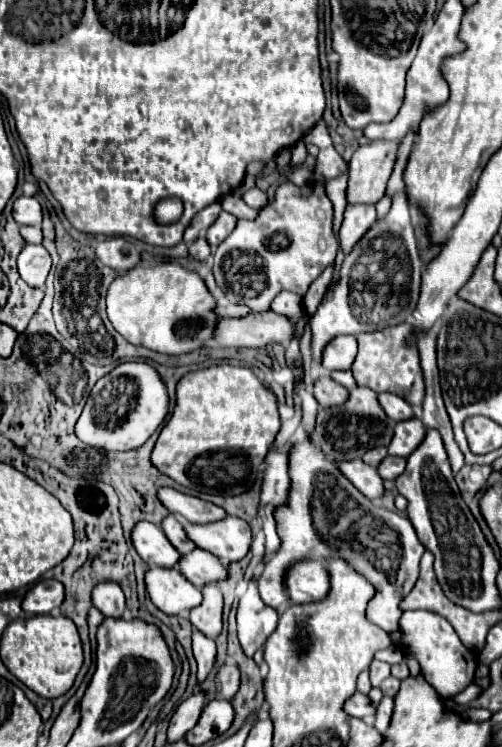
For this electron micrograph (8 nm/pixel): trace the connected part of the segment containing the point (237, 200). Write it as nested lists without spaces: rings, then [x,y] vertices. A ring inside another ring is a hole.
[[[234,190],[234,192],[232,192],[232,194],[228,194],[228,196],[224,196],[224,200],[222,200],[222,208],[224,208],[226,212],[234,214],[236,218],[254,220],[254,218],[258,216],[258,210],[254,210],[254,208],[250,208],[250,206],[246,206],[246,204],[242,202],[242,198],[240,198],[240,192],[238,192],[238,190]]]

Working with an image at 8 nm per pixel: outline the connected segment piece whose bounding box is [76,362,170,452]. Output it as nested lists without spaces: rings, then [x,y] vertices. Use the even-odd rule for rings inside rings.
[[[126,362],[126,364],[118,364],[108,376],[104,376],[96,386],[104,386],[116,378],[128,378],[134,380],[138,386],[138,394],[136,394],[136,406],[132,410],[126,412],[126,416],[122,418],[122,422],[118,422],[114,428],[112,426],[100,426],[96,424],[96,410],[94,410],[94,402],[92,402],[92,394],[84,406],[82,416],[78,418],[76,424],[76,436],[88,444],[89,447],[97,450],[116,450],[116,452],[124,452],[124,450],[134,450],[138,446],[142,446],[152,434],[154,430],[164,422],[164,418],[168,416],[168,390],[166,384],[162,380],[162,376],[158,374],[158,370],[154,366],[150,366],[148,362]]]

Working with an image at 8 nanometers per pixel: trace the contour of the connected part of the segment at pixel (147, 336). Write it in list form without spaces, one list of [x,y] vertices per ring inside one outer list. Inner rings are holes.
[[[168,262],[150,266],[150,268],[136,266],[128,270],[124,276],[118,276],[108,288],[106,312],[112,326],[130,344],[146,346],[150,350],[156,350],[162,354],[174,354],[174,356],[202,348],[202,344],[214,336],[214,326],[218,320],[218,316],[214,314],[214,296],[208,292],[204,280],[196,272],[186,270],[178,264],[168,264]]]

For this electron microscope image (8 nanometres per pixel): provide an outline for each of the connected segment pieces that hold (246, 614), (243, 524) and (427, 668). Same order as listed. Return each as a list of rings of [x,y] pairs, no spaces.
[[[258,574],[250,580],[246,594],[240,598],[238,606],[238,640],[246,654],[254,654],[264,646],[266,638],[276,630],[278,612],[266,606],[258,594]]]
[[[228,516],[224,520],[212,524],[190,524],[184,522],[190,540],[196,542],[198,548],[218,554],[218,558],[236,562],[242,560],[250,550],[252,532],[246,520],[238,516]]]
[[[406,610],[400,618],[400,628],[404,630],[406,638],[410,638],[410,642],[402,642],[404,654],[418,658],[422,674],[426,674],[426,680],[438,690],[442,698],[454,698],[474,680],[478,660],[474,652],[460,642],[458,634],[454,632],[446,618],[434,612]]]

